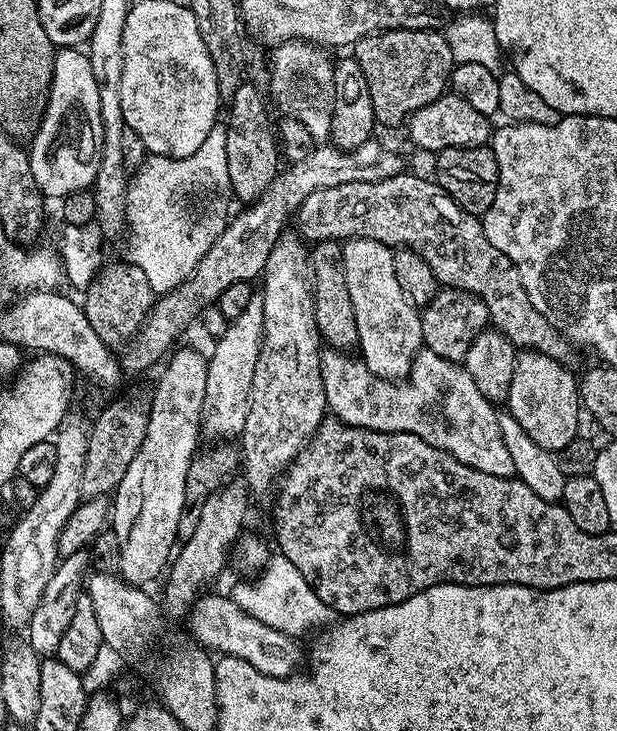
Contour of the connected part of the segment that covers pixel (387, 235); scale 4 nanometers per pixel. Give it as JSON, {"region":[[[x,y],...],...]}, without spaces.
{"region":[[[401,174],[394,178],[386,178],[378,182],[346,182],[346,186],[330,186],[326,190],[314,190],[310,198],[302,202],[302,206],[294,213],[294,228],[305,241],[319,242],[335,240],[347,242],[361,236],[374,242],[382,242],[387,248],[409,248],[417,252],[434,270],[437,281],[446,288],[461,288],[464,292],[472,292],[479,300],[486,302],[488,319],[517,349],[530,352],[541,352],[554,358],[560,364],[571,365],[572,359],[578,355],[577,349],[549,322],[530,302],[526,290],[522,286],[522,278],[518,270],[498,250],[498,246],[490,246],[490,238],[486,238],[484,226],[479,216],[471,216],[454,198],[449,196],[435,179],[423,180],[420,176]]]}

